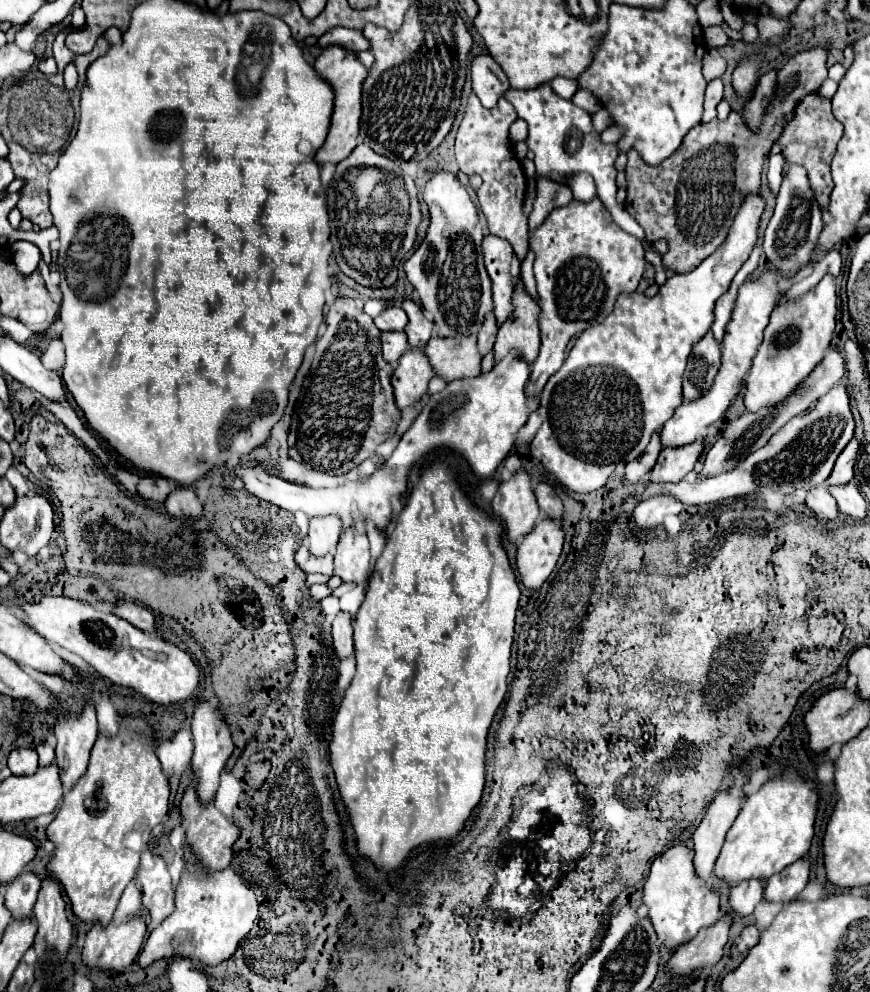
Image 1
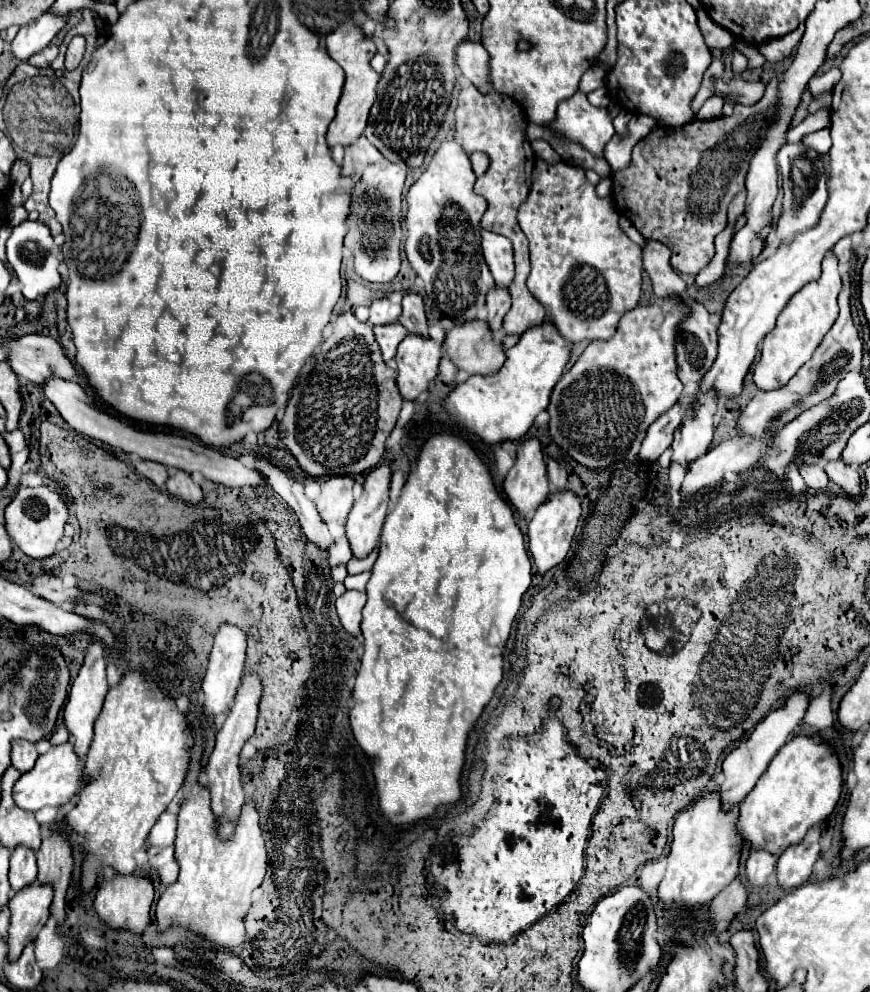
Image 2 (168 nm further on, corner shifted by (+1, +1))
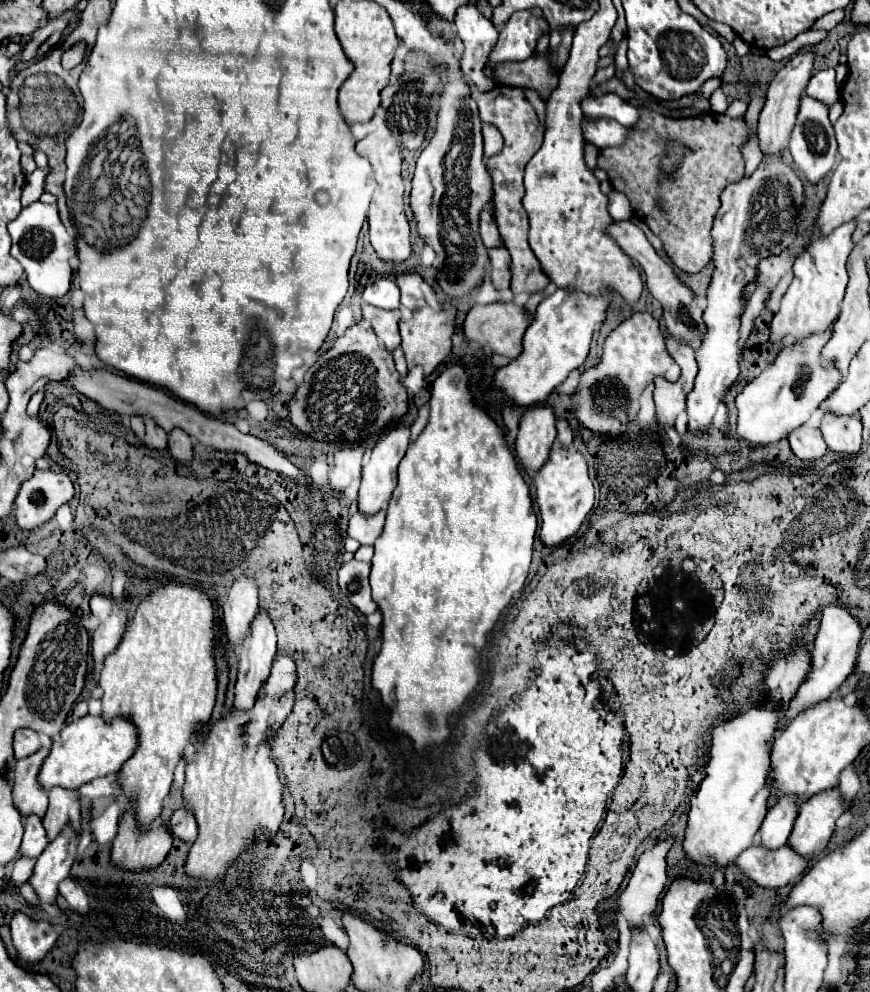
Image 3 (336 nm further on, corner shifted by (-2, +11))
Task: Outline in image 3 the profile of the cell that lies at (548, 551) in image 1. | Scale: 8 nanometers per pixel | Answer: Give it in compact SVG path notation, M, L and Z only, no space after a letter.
M552 447L550 461L536 475L536 503L540 509L540 541L546 547L556 547L574 537L594 507L594 485L588 477L586 459L578 451Z

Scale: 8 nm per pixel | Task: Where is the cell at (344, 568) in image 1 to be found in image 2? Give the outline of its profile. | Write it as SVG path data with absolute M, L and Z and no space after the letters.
M389 463L377 465L365 477L363 493L355 501L355 505L353 505L353 509L347 517L347 539L351 543L351 549L353 549L355 557L365 557L379 543L381 527L383 527L383 521L385 521L385 515L387 515L387 505L389 505L389 485L391 485L391 465Z

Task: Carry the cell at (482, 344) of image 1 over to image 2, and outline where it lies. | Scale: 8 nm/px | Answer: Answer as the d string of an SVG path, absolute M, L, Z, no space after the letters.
M497 285L495 289L491 289L487 293L487 311L489 311L487 321L489 321L489 327L491 327L493 333L499 331L499 327L503 325L503 317L509 311L509 307L511 307L509 289Z

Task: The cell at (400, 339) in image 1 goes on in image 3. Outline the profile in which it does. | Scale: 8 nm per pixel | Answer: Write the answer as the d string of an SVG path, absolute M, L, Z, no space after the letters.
M364 305L364 317L372 323L374 333L378 335L378 339L384 343L388 351L400 347L400 333L398 333L400 311L386 311L372 305Z

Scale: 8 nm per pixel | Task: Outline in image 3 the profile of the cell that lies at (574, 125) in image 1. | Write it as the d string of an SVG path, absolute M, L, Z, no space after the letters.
M588 93L580 101L580 109L586 117L592 117L592 119L598 119L598 117L608 117L610 119L612 117L622 125L634 125L640 117L639 109L622 97L618 97L616 93L604 93L604 95L598 95L598 97Z

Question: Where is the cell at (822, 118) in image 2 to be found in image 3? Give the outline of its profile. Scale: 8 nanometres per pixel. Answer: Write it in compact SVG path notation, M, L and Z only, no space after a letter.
M824 69L812 75L808 87L806 87L806 95L818 99L820 103L824 103L826 107L832 107L838 101L839 87L836 83L836 69Z

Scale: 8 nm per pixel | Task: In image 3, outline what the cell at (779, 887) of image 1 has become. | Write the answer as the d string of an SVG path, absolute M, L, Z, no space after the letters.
M838 789L818 793L818 797L812 797L800 805L794 829L788 839L790 849L808 859L824 851L834 833L834 823L844 809L842 793Z

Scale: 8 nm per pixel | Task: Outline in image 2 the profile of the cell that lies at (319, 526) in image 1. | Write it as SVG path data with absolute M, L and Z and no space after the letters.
M335 475L323 483L315 505L325 523L345 523L353 505L353 483L349 475Z

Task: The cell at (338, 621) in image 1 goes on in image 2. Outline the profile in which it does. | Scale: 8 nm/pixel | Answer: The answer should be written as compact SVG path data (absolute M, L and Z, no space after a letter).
M347 589L341 597L337 597L337 613L341 619L341 625L347 633L359 635L361 633L361 609L365 605L365 593Z

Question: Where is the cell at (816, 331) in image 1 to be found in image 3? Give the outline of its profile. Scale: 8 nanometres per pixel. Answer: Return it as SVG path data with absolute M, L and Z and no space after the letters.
M854 221L840 225L830 235L816 239L808 247L808 251L802 257L798 257L798 261L794 263L794 281L784 293L780 301L780 311L774 315L770 323L770 339L768 339L770 347L774 343L780 343L780 347L788 347L790 343L802 343L802 339L810 335L824 333L838 317L844 289L848 283L846 259L854 247L850 241L852 231Z

